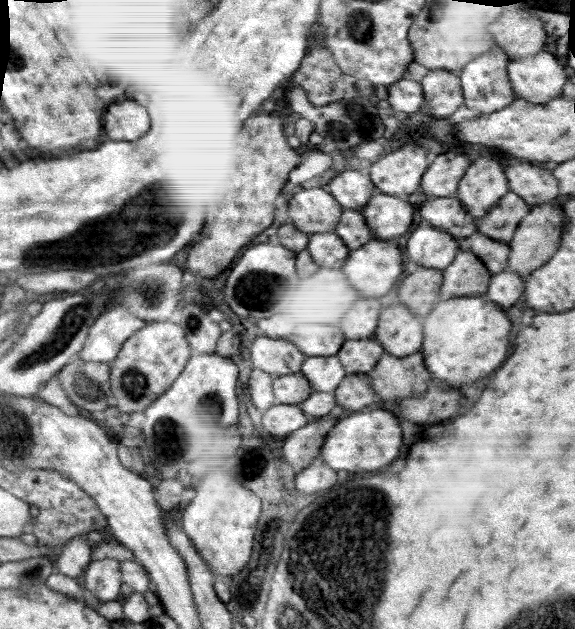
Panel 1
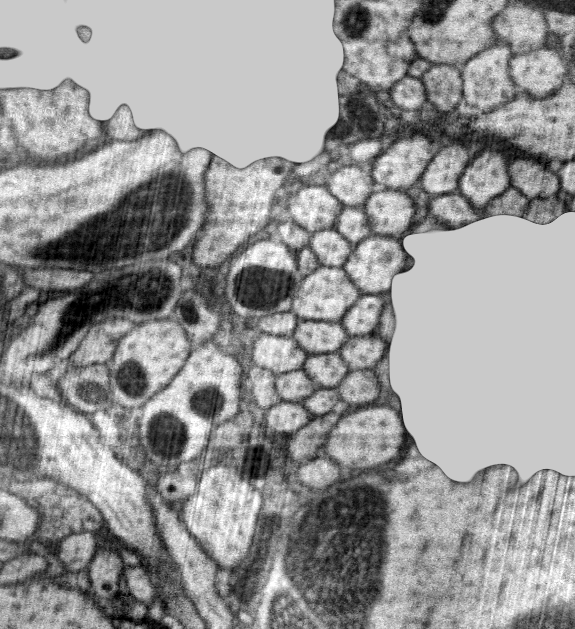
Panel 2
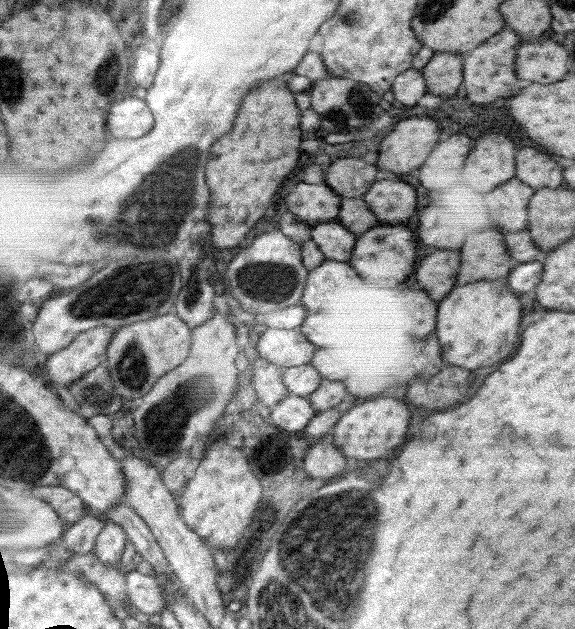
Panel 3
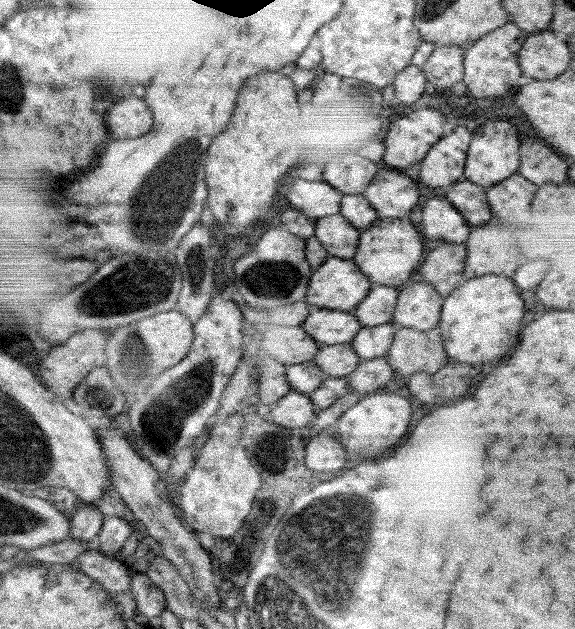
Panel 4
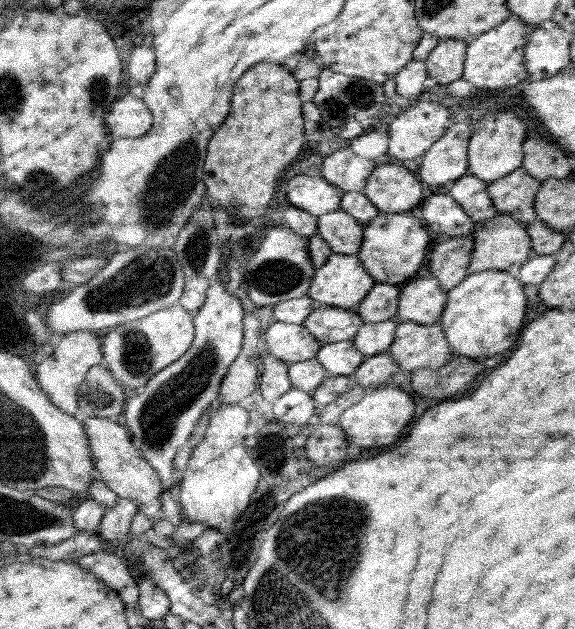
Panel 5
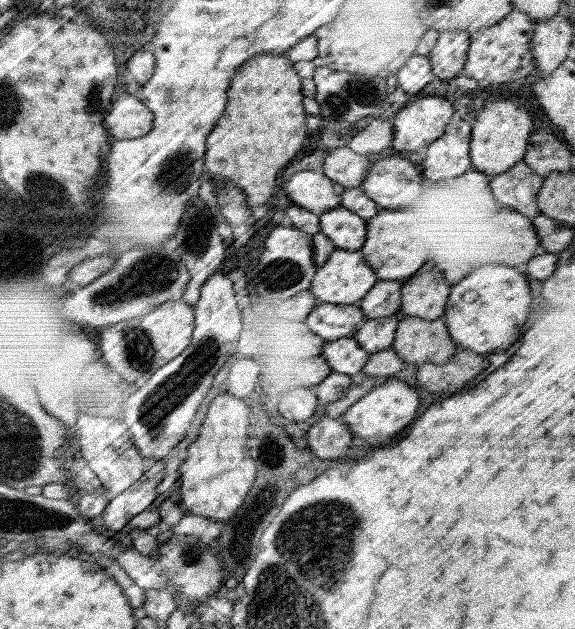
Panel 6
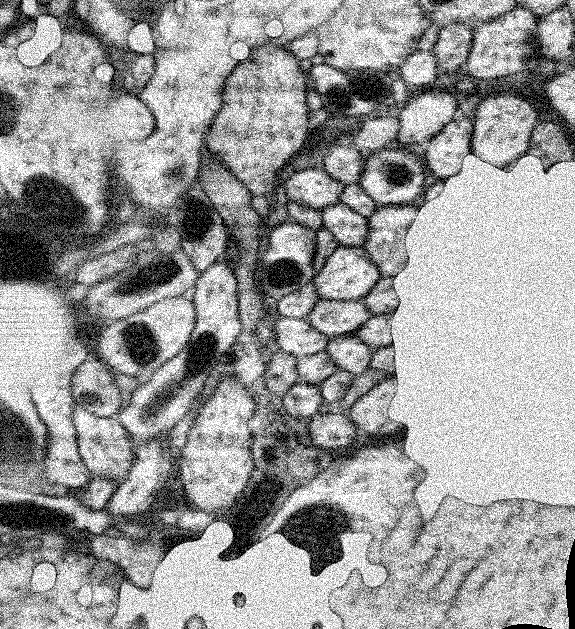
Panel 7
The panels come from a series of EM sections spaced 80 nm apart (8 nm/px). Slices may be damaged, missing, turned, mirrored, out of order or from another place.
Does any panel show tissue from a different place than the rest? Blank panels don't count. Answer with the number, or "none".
none

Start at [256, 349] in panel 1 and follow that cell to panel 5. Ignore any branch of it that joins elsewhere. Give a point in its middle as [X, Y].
[290, 342]

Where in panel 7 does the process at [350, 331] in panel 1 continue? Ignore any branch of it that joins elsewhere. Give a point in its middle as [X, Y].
[389, 295]

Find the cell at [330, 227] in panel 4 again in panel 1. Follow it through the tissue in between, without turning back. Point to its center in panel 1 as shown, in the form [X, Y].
[327, 249]

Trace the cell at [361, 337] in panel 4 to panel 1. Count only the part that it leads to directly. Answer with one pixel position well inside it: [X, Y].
[359, 356]

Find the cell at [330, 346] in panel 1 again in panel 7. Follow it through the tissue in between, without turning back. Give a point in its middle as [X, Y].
[334, 318]

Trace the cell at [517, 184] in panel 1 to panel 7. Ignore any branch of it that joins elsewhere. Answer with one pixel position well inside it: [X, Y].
[548, 147]

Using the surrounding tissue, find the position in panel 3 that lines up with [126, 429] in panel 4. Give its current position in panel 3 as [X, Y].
[126, 429]

